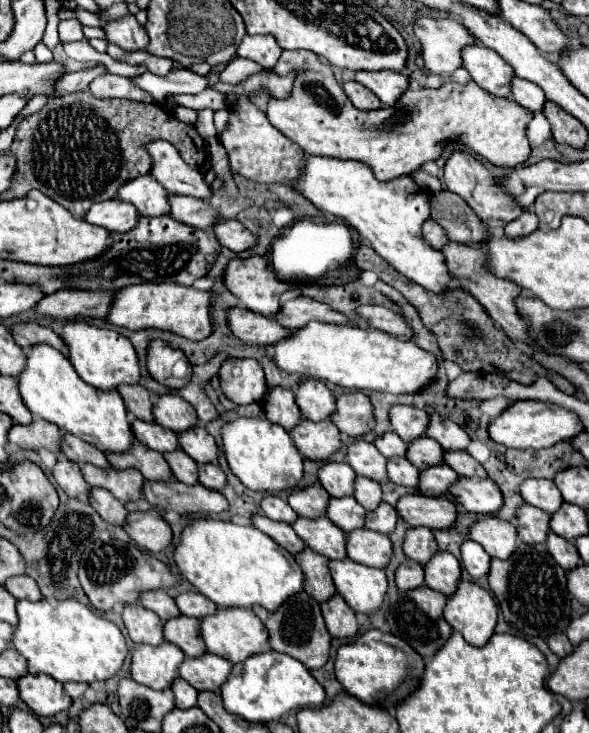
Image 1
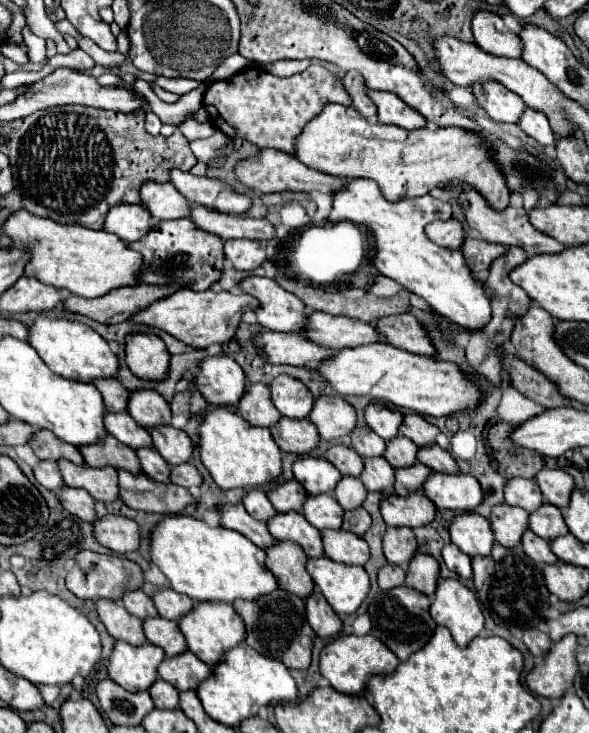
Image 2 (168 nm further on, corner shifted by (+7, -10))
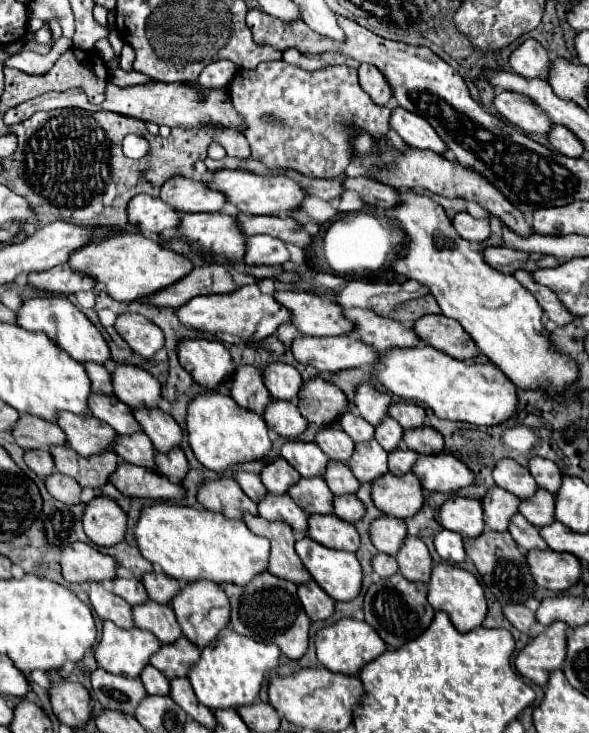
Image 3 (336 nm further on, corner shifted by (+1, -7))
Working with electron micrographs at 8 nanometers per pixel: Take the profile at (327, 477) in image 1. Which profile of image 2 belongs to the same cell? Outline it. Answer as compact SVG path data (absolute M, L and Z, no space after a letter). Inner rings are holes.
M299 458L293 464L293 476L301 482L301 486L307 490L307 494L331 494L333 486L339 482L341 474L333 470L325 458Z

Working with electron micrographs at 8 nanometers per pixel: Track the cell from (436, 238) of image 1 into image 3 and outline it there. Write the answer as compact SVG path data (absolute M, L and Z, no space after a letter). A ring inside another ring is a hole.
M457 213L453 217L455 231L467 241L485 241L489 237L489 219L473 219L469 213Z

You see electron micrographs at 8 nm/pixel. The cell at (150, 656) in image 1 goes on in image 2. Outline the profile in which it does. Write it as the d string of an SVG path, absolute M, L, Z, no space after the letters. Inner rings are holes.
M115 640L113 652L109 656L107 672L113 682L125 690L139 692L147 690L157 678L157 666L165 658L165 652L149 642L141 646L131 646L123 640Z

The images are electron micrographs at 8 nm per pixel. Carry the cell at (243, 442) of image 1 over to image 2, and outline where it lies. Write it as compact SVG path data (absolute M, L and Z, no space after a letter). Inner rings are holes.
M215 406L205 412L197 428L199 458L215 484L229 488L255 488L273 482L281 474L281 450L271 438L269 428L257 428L245 422L233 408Z

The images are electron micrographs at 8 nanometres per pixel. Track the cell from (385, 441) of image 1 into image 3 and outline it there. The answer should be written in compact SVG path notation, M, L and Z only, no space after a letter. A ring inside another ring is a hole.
M345 411L339 417L339 423L355 443L365 443L365 441L375 439L375 427L371 423L367 423L363 417L359 417L357 413Z

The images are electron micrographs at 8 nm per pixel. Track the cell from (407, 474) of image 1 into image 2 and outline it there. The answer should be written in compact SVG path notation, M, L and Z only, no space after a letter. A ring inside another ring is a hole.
M377 456L377 458L365 458L363 460L363 472L359 476L359 480L363 482L363 486L373 492L383 492L387 488L393 486L393 466L389 466L389 462L385 462L385 458Z

